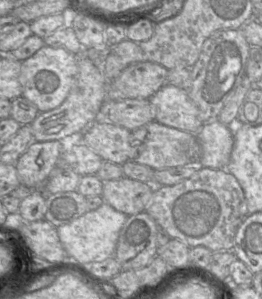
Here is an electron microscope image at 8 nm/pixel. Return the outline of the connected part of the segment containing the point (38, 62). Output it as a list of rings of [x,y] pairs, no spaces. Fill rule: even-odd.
[[[44,45],[21,62],[22,96],[36,105],[40,112],[58,107],[76,83],[78,55],[65,48]]]

